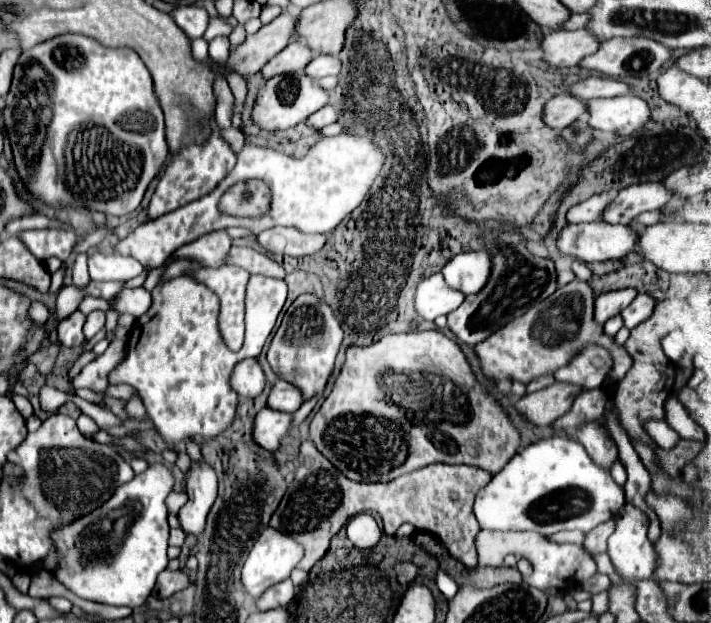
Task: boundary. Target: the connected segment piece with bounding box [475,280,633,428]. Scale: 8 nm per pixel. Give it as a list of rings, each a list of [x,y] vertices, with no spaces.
[[[573,280],[557,288],[555,294],[551,294],[551,298],[545,298],[543,302],[539,302],[539,306],[531,306],[527,314],[515,318],[515,322],[507,322],[503,330],[497,330],[495,334],[491,334],[491,338],[485,338],[479,346],[475,346],[481,372],[493,382],[517,380],[517,382],[527,384],[531,382],[531,378],[553,374],[555,370],[567,366],[585,346],[597,344],[605,348],[613,358],[613,366],[603,382],[603,390],[607,394],[607,410],[597,420],[601,426],[607,428],[607,414],[613,410],[611,390],[621,382],[621,378],[627,374],[633,362],[631,362],[631,356],[627,356],[625,346],[609,338],[603,332],[603,324],[595,322],[593,302],[595,302],[595,294],[587,282]]]

